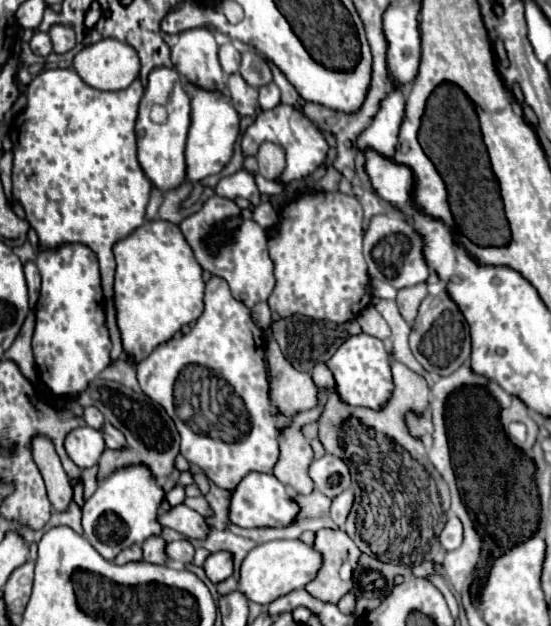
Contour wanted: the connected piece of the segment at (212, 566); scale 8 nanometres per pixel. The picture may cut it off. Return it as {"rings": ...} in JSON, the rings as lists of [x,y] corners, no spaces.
{"rings":[[[215,552],[205,560],[205,572],[213,584],[223,582],[233,574],[233,554],[231,552]]]}

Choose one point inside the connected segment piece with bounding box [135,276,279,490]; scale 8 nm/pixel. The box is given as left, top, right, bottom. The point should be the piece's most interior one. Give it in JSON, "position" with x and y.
{"position":[229,430]}

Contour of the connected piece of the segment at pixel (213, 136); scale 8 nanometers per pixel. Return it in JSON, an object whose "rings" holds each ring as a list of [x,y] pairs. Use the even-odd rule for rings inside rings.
{"rings":[[[185,84],[187,94],[191,96],[191,128],[187,134],[185,162],[187,162],[187,182],[195,184],[211,174],[219,174],[223,166],[233,156],[233,144],[239,136],[239,114],[229,104],[229,96],[217,96],[217,92],[201,92],[193,84]]]}

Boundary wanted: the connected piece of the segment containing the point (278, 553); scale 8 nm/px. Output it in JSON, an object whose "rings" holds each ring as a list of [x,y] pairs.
{"rings":[[[273,540],[273,542],[265,542],[255,546],[247,558],[243,560],[241,566],[241,580],[239,580],[239,590],[253,602],[257,604],[271,604],[273,600],[277,600],[279,596],[285,596],[293,590],[305,588],[315,574],[319,572],[323,564],[321,554],[313,548],[307,546],[301,540]]]}

